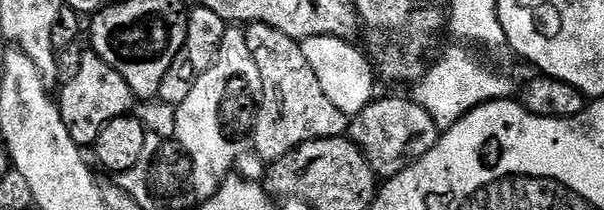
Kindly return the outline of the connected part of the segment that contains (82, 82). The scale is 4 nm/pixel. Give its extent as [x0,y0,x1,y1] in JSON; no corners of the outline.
[59,53,135,145]

